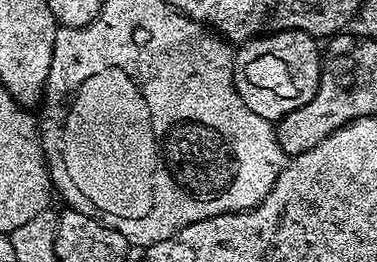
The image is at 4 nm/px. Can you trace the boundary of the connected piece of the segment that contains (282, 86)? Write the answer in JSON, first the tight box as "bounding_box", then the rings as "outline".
{"bounding_box":[232,30,322,124],"outline":[[[279,30],[277,34],[265,34],[243,43],[235,51],[232,75],[238,96],[250,108],[273,124],[290,112],[310,104],[320,89],[322,50],[317,39],[301,30]]]}

